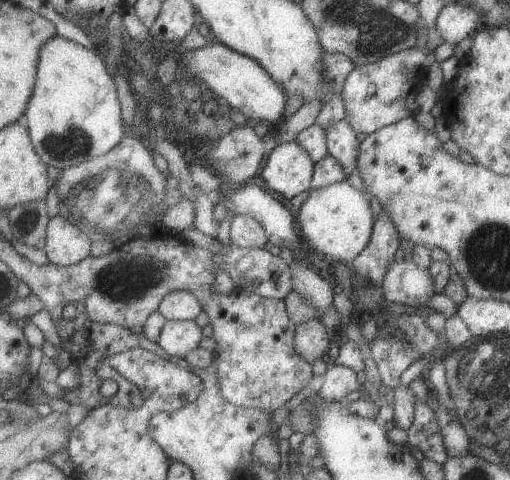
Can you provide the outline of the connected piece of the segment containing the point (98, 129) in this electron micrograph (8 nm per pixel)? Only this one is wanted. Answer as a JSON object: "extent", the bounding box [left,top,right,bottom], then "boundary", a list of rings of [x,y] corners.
{"extent":[25,36,124,171],"boundary":[[[60,36],[42,45],[33,97],[25,112],[34,148],[42,160],[64,171],[102,156],[120,144],[124,140],[124,122],[118,94],[115,76],[104,62],[103,50],[85,48]]]}

